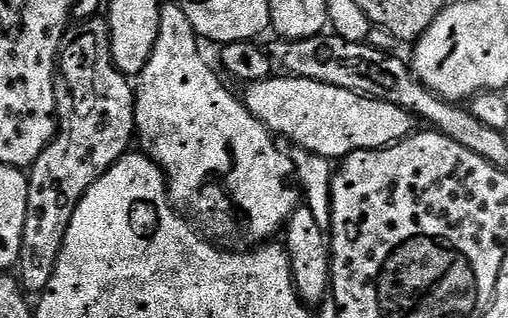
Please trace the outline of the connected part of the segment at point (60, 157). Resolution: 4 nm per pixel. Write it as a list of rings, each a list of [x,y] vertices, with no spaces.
[[[95,17],[84,22],[77,22],[75,25],[69,26],[64,32],[64,40],[60,42],[60,53],[58,56],[58,75],[62,80],[62,97],[56,100],[56,115],[58,118],[58,130],[50,141],[50,145],[46,145],[46,149],[42,149],[42,153],[32,162],[28,176],[28,204],[26,205],[26,225],[24,226],[24,236],[22,237],[22,249],[20,250],[20,261],[18,264],[18,278],[21,287],[25,292],[43,293],[50,285],[50,277],[54,277],[54,269],[58,265],[58,257],[64,248],[66,241],[66,233],[70,229],[70,220],[74,217],[74,209],[78,209],[78,205],[82,201],[82,197],[90,189],[90,185],[94,185],[94,181],[98,181],[98,177],[102,177],[109,169],[114,166],[123,155],[129,154],[131,145],[134,143],[136,133],[136,93],[133,84],[130,82],[129,76],[123,75],[116,67],[116,62],[112,56],[112,33],[113,28],[103,17]]]

